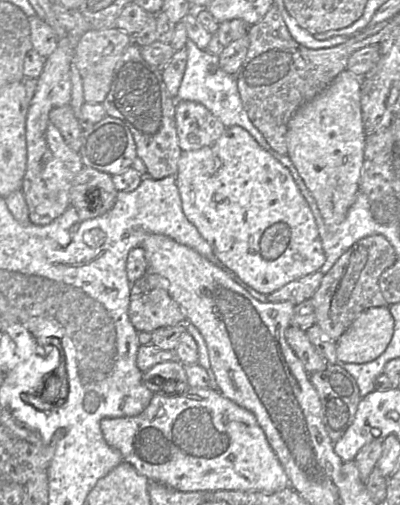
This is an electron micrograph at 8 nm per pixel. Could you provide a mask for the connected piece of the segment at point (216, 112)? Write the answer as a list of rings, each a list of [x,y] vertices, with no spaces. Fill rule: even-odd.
[[[212,34],[211,40],[205,50],[198,48],[189,38],[186,42],[185,48],[187,49],[187,63],[178,93],[176,95],[176,101],[187,100],[200,103],[205,106],[216,118],[218,118],[225,127],[240,126],[248,131],[248,133],[260,146],[267,150],[276,160],[289,170],[310,209],[314,210],[301,187],[301,185],[305,185],[305,183],[300,177],[289,156],[279,154],[273,150],[268,145],[261,132],[249,119],[238,92],[236,76],[226,73],[219,67],[219,55],[224,47],[219,42],[218,34]]]

